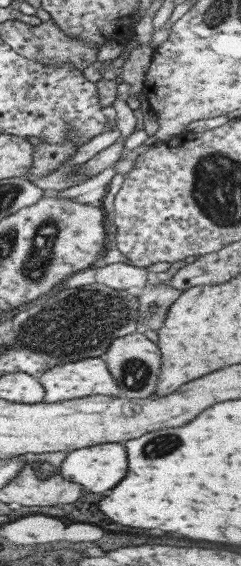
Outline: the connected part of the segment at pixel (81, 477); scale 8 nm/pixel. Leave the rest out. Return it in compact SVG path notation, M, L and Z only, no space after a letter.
M108 442L70 451L59 464L58 474L88 492L110 490L126 474L124 445Z

